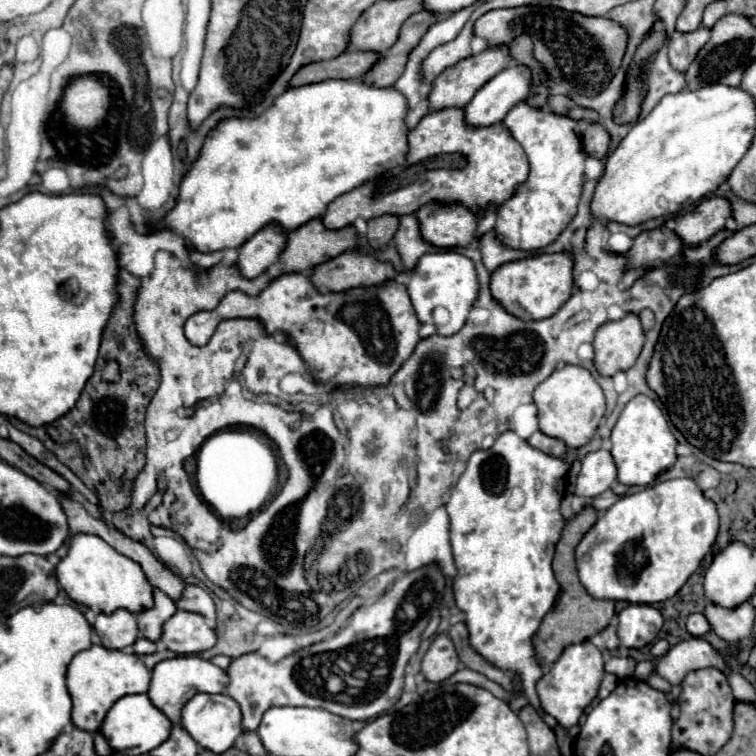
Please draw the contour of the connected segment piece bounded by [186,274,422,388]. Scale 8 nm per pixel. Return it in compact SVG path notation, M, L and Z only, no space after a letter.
M282 274L276 280L272 280L272 284L266 290L262 290L258 296L248 296L240 290L232 290L232 292L224 294L224 298L220 300L220 304L214 310L196 312L194 316L190 316L186 320L186 338L194 346L204 346L212 338L216 324L220 320L228 320L228 318L258 318L260 322L264 322L264 328L268 334L272 334L276 330L288 332L290 340L296 342L300 356L314 372L316 382L324 384L328 380L334 380L340 388L388 384L392 374L414 352L414 348L420 340L418 330L422 326L420 320L416 318L416 312L412 310L412 302L408 298L406 286L396 280L388 280L378 286L370 286L370 290L352 288L342 294L322 294L314 288L314 284L310 282L310 278L306 274Z

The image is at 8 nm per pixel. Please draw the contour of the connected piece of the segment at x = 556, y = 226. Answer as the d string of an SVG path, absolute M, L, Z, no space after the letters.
M520 102L508 112L502 124L522 144L528 156L529 175L514 196L498 206L496 234L510 248L538 250L554 242L576 216L586 160L586 152L580 142L580 122L550 110L544 112L540 108L532 108L528 102Z

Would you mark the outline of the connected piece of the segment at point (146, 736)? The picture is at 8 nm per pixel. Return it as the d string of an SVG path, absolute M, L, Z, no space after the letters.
M134 694L134 696L124 696L120 698L112 710L108 710L108 718L104 718L104 726L100 726L100 734L108 738L108 744L112 750L122 752L122 754L146 754L148 750L154 750L164 742L170 734L172 724L152 702L148 702L146 694Z

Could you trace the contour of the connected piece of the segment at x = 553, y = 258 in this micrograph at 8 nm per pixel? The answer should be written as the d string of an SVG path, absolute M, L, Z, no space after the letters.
M570 252L538 254L516 262L506 262L492 272L490 290L492 296L514 316L522 320L542 320L552 314L570 298L572 294L572 268L574 260Z

